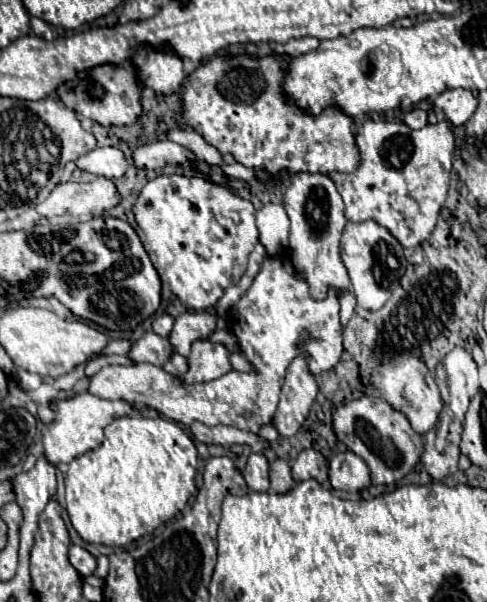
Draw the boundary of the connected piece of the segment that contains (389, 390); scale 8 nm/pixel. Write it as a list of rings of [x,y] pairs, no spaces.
[[[410,359],[402,365],[394,365],[388,369],[386,379],[380,383],[380,393],[384,397],[384,401],[394,409],[406,415],[406,419],[410,421],[412,429],[418,435],[424,435],[428,429],[432,429],[438,421],[440,409],[442,409],[442,401],[440,401],[440,391],[436,389],[434,377],[428,371],[428,367],[424,365],[424,361],[420,359]]]

